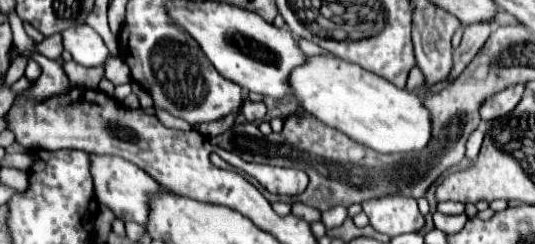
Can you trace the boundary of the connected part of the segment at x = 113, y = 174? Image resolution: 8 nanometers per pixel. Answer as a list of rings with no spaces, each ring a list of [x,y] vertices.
[[[89,155],[89,161],[91,161],[91,177],[95,183],[95,197],[103,205],[107,205],[119,219],[145,225],[149,213],[147,199],[151,193],[159,193],[163,189],[153,179],[149,179],[145,171],[133,167],[133,163],[129,163],[127,159],[111,155]]]

